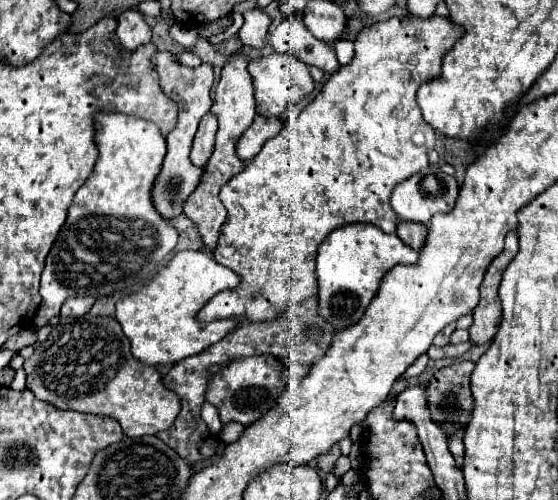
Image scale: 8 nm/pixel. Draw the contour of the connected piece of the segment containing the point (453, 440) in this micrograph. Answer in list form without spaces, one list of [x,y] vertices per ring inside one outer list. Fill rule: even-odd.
[[[460,431],[451,435],[448,438],[448,447],[450,452],[453,454],[456,462],[456,466],[459,469],[463,467],[463,456],[464,456],[464,444],[463,444],[463,435],[464,432]]]

